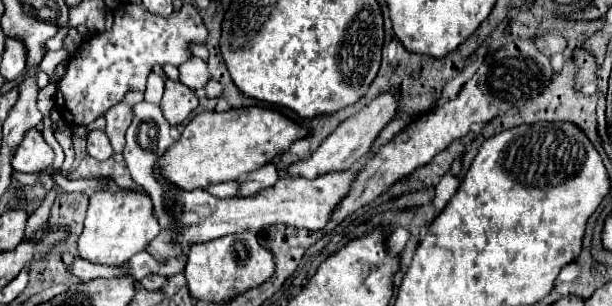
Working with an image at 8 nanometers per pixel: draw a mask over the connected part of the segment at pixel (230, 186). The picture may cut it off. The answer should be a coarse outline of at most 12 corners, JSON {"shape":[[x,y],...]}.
{"shape":[[237,181],[207,187],[213,197],[231,199],[237,195]]}

